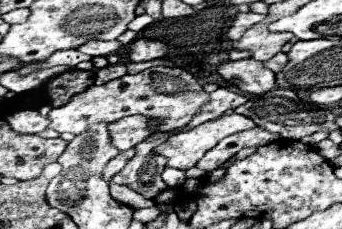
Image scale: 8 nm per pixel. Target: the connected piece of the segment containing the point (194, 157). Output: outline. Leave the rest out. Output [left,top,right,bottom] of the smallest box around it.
[158,114,256,170]

